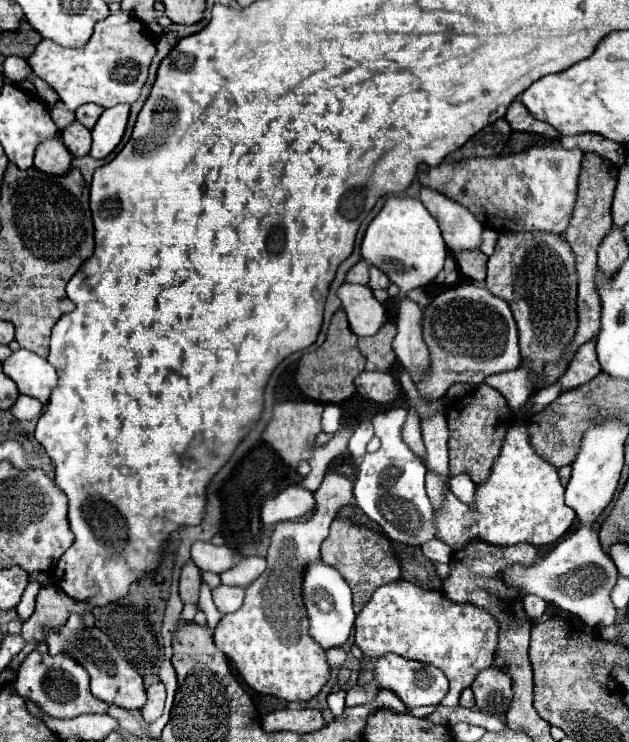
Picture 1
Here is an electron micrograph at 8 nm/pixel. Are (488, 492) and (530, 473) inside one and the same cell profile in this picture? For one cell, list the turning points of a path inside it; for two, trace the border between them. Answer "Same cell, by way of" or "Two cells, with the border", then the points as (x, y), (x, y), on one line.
Same cell, by way of (511, 492)

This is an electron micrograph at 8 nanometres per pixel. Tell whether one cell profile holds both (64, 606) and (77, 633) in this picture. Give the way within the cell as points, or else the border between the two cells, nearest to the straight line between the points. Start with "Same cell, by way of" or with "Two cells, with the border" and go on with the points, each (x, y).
Two cells, with the border (45, 641), (46, 633), (44, 628), (59, 630), (72, 614), (79, 614), (85, 627), (91, 628), (96, 626)

